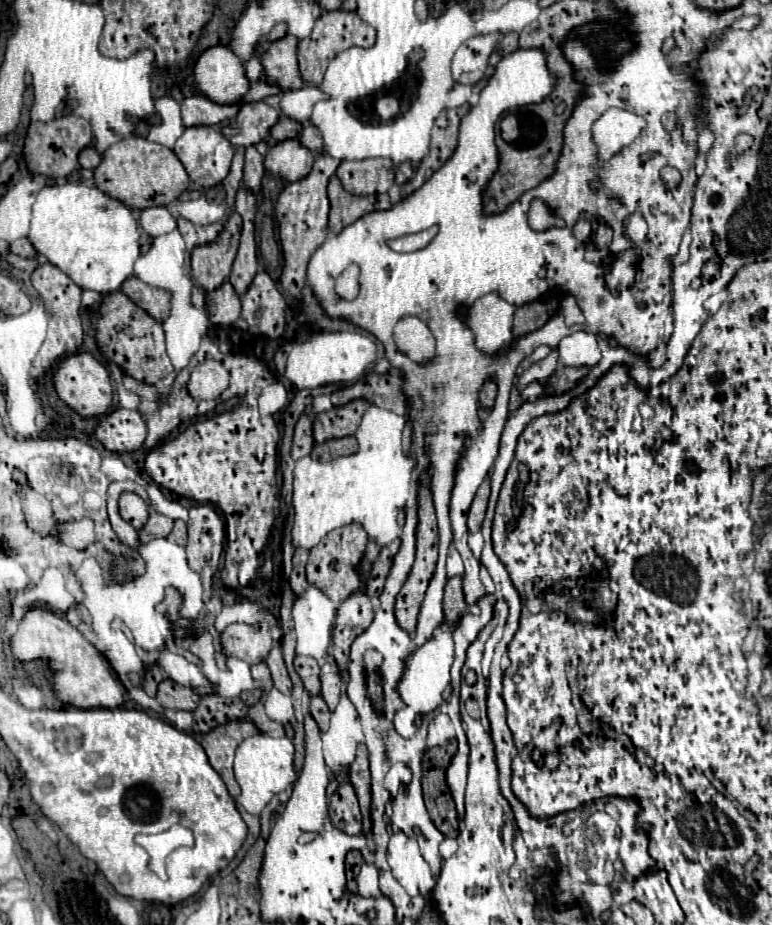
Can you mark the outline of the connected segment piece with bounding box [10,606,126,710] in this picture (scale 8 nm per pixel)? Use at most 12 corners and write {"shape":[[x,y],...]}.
{"shape":[[46,606],[24,612],[16,662],[46,662],[62,704],[114,710],[126,688]]}

